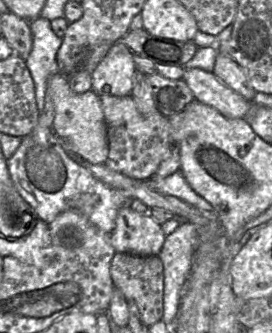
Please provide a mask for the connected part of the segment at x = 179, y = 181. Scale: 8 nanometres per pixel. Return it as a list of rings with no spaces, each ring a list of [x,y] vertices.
[[[181,170],[164,178],[153,176],[146,182],[150,188],[154,188],[160,193],[177,197],[203,212],[214,212],[212,205],[190,187]]]

